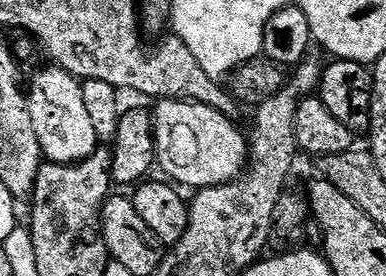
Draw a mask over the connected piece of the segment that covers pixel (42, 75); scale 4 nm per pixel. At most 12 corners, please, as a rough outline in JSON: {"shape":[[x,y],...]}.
{"shape":[[55,65],[26,91],[41,156],[80,163],[98,140],[81,80]]}

